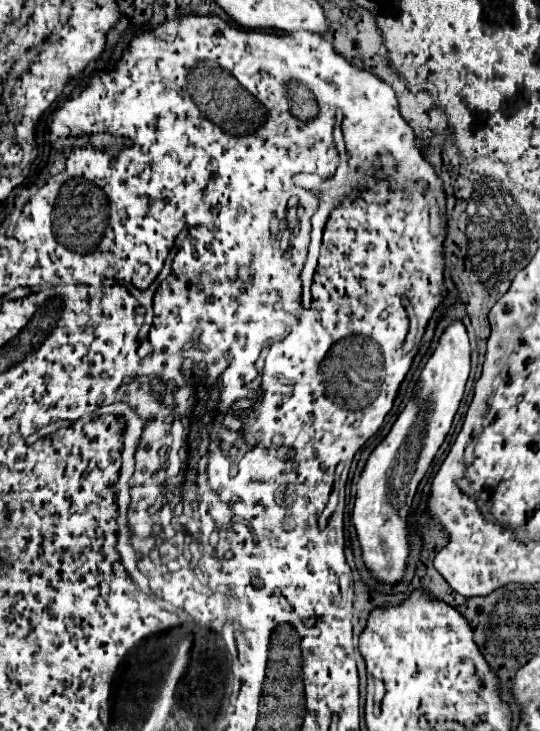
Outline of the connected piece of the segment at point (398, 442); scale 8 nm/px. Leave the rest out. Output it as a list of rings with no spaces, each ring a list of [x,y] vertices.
[[[454,320],[440,336],[434,354],[422,368],[414,388],[414,398],[408,400],[386,438],[372,450],[358,480],[352,522],[356,526],[364,564],[380,582],[394,584],[404,576],[408,558],[406,516],[412,508],[412,498],[428,466],[432,464],[440,444],[444,442],[458,404],[464,396],[464,386],[470,374],[470,344],[462,320]]]

